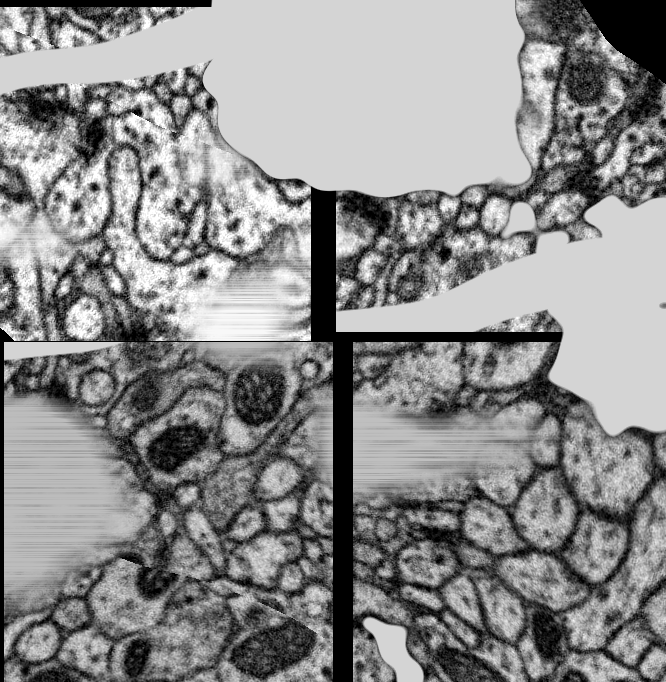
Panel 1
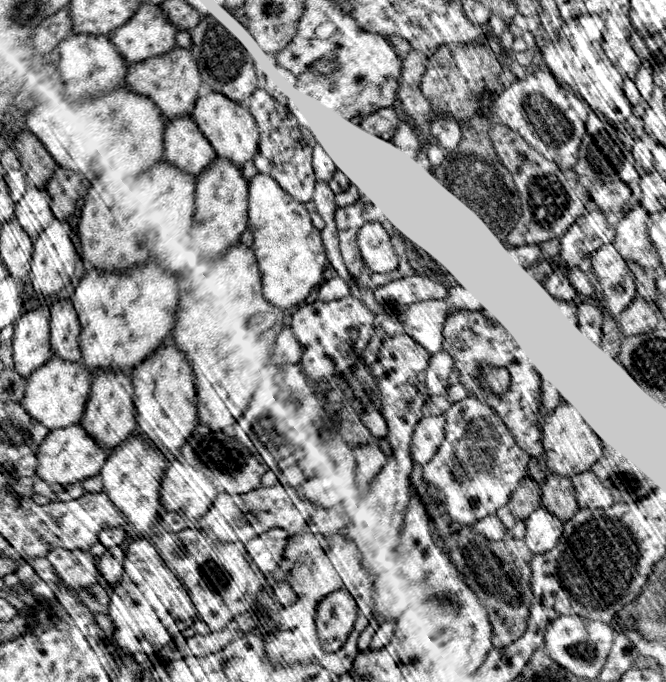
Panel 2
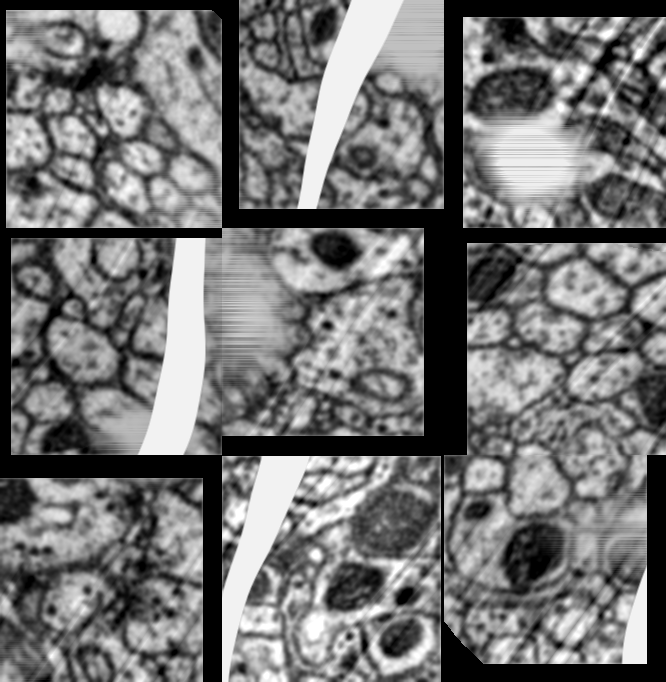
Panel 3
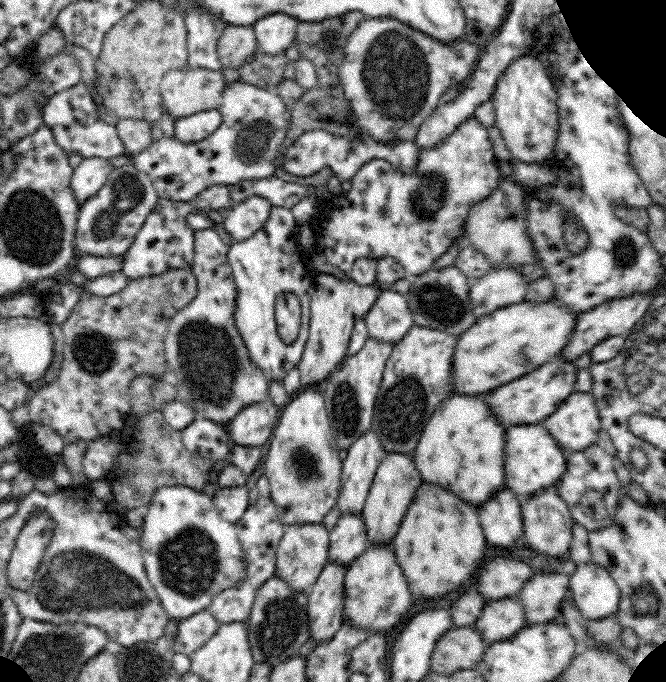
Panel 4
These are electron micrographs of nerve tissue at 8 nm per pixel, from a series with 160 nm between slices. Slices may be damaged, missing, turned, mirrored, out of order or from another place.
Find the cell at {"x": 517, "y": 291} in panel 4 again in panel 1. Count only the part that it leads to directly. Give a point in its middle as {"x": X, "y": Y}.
{"x": 503, "y": 610}

